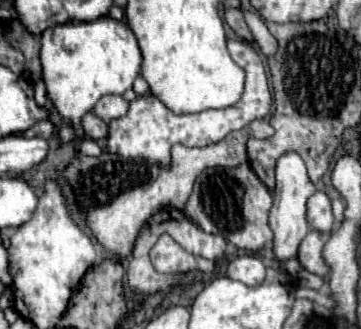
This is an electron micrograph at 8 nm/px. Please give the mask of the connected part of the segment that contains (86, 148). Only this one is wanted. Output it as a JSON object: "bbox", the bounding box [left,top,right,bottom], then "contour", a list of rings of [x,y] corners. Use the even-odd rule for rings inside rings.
{"bbox":[79,139,102,156],"contour":[[[79,139],[80,150],[79,152],[88,156],[99,156],[102,153],[102,149],[95,140],[92,139]]]}

